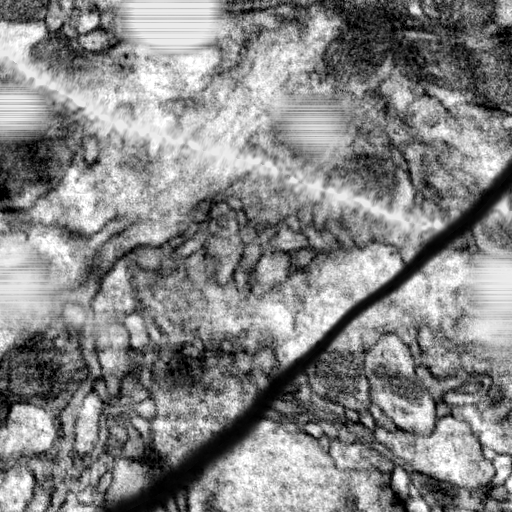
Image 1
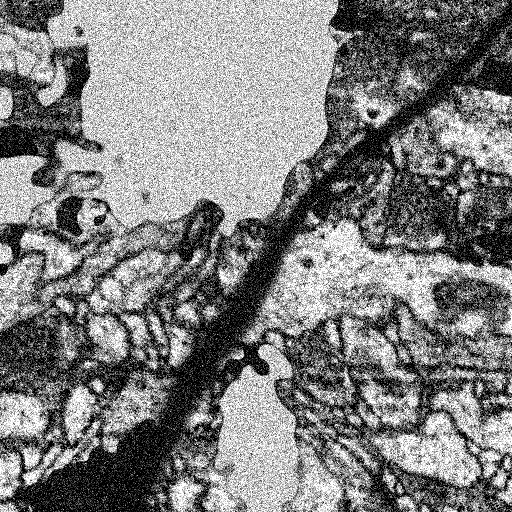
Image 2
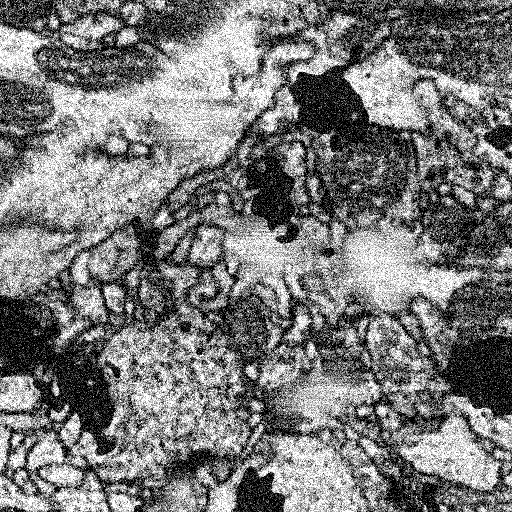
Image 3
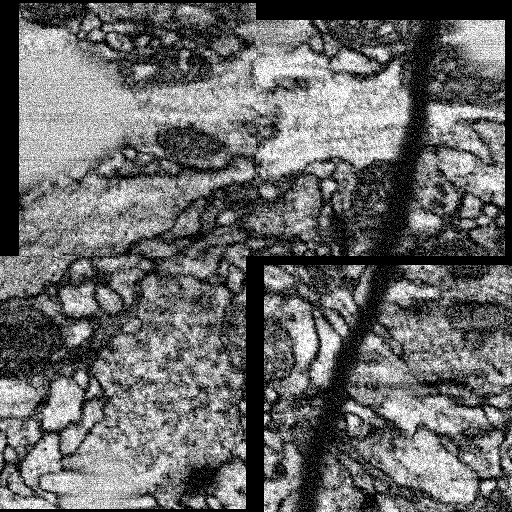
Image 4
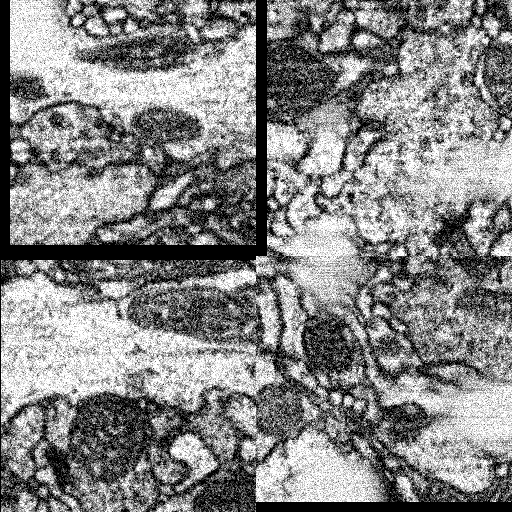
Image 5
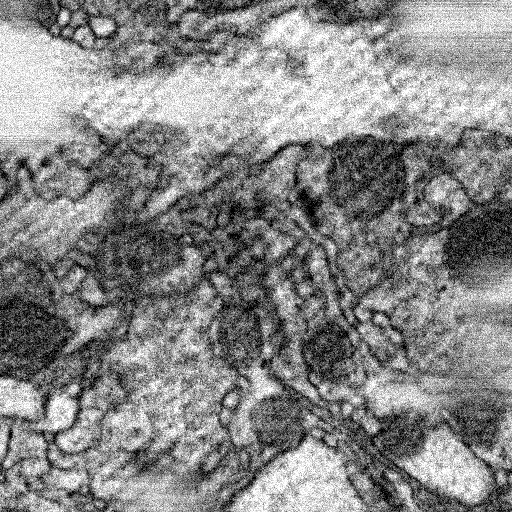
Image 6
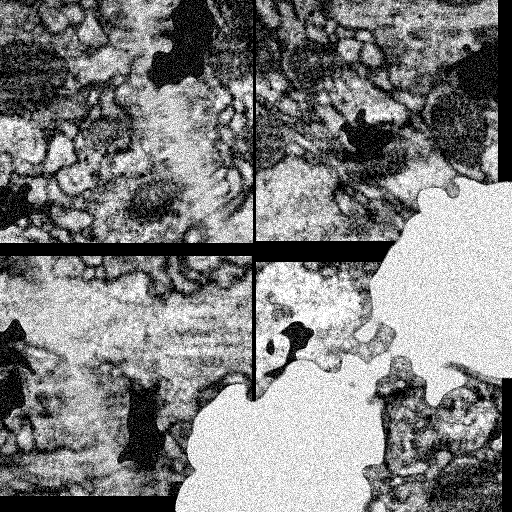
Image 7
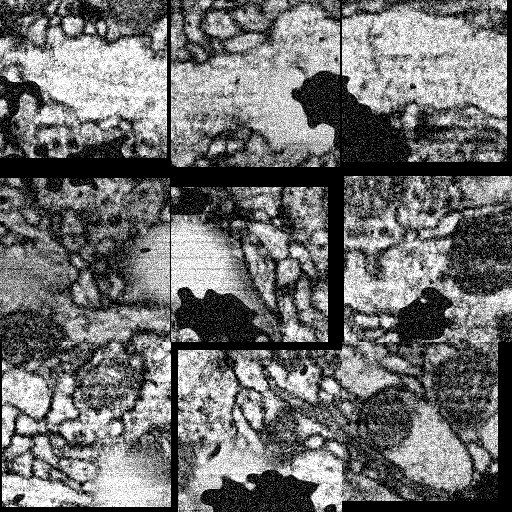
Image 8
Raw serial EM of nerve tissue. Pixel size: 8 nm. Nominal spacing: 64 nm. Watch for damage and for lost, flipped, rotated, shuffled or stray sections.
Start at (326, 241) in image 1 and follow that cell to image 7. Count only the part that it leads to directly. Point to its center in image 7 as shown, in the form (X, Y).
(304, 1)

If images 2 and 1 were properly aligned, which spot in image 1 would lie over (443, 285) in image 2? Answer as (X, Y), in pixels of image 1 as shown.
(461, 289)

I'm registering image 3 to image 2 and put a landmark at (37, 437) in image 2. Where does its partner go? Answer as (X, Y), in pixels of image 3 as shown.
(25, 414)

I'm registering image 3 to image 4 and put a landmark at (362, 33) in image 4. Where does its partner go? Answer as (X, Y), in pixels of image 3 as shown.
(361, 2)

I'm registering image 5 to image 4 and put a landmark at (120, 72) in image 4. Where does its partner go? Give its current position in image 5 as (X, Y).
(100, 55)

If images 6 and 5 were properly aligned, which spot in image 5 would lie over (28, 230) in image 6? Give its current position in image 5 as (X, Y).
(38, 218)

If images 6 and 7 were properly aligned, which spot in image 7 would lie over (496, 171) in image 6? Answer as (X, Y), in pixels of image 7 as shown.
(482, 422)

